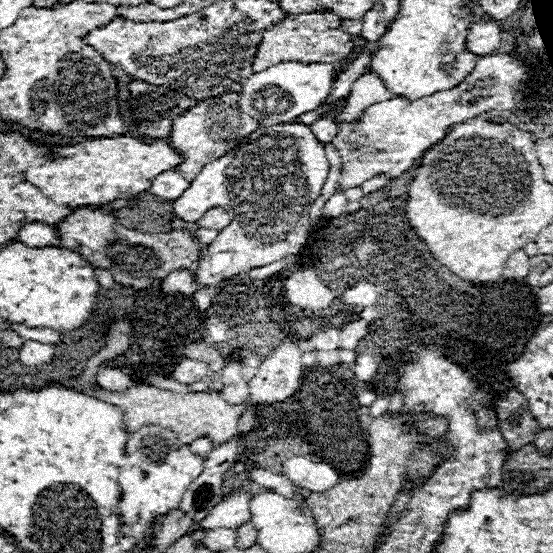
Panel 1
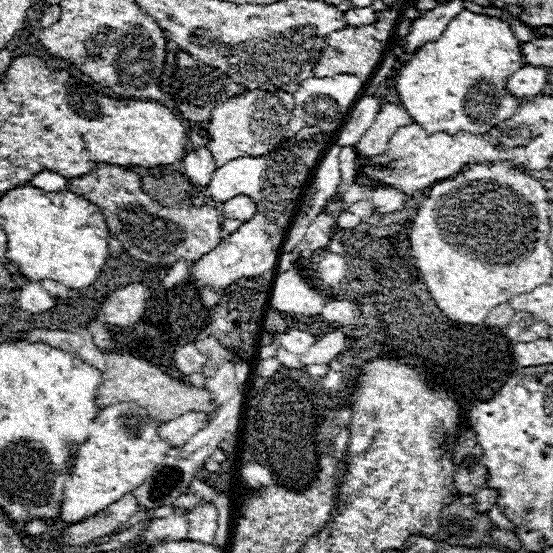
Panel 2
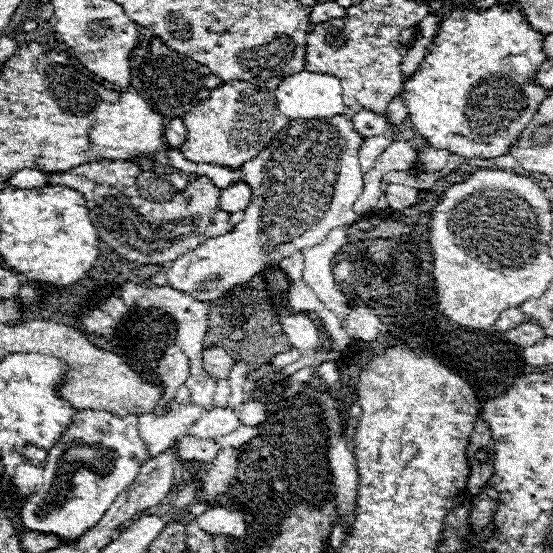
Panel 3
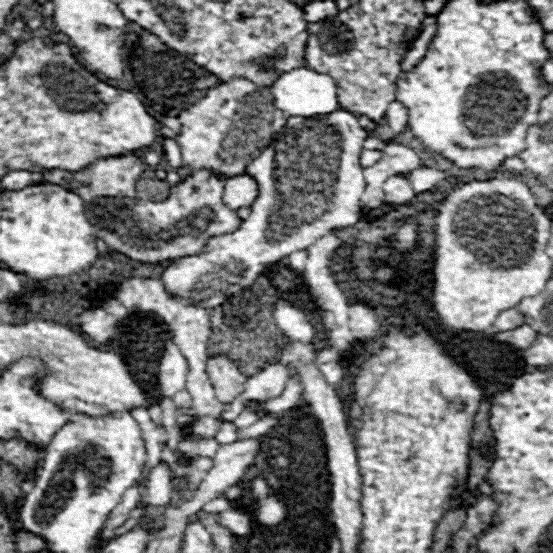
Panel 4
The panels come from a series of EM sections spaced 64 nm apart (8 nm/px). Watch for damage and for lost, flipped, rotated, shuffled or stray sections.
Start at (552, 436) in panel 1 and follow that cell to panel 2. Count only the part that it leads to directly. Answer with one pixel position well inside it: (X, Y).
(484, 497)

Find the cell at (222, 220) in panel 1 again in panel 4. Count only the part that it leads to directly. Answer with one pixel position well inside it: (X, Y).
(240, 192)

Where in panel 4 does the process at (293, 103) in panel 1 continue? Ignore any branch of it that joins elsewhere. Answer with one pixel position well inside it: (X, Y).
(303, 92)

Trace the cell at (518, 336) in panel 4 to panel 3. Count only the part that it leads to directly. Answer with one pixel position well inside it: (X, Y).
(526, 335)

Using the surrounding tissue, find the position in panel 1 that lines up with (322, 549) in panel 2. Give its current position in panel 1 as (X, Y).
(395, 533)

